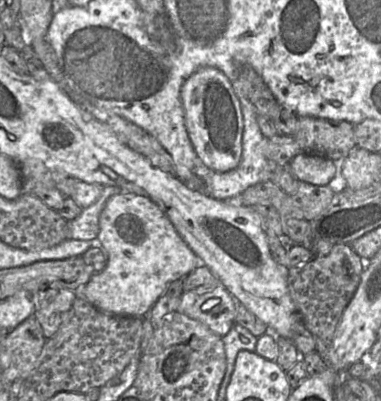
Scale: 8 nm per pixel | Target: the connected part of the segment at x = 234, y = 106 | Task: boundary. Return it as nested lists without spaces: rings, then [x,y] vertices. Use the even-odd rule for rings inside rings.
[[[200,68],[183,83],[181,102],[188,137],[202,163],[218,173],[236,168],[242,154],[243,116],[231,81],[216,68]]]

